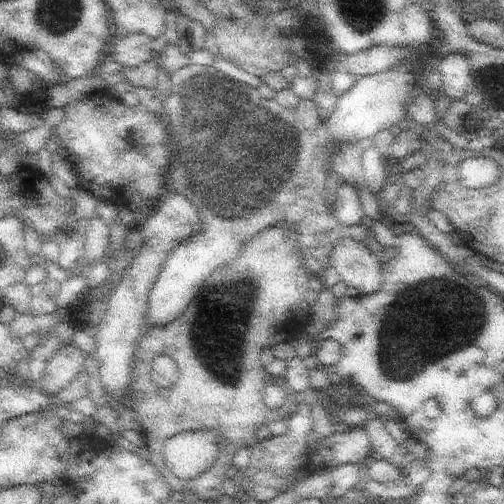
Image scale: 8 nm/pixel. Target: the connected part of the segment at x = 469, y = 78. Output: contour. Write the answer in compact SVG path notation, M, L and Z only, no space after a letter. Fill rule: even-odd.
M446 51L437 70L441 74L441 91L453 101L464 101L475 89L475 80L466 56Z

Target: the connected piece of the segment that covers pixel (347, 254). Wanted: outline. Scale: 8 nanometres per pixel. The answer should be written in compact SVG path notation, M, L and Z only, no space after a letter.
M341 238L329 261L341 284L354 286L362 295L373 295L384 284L383 264L364 243Z

